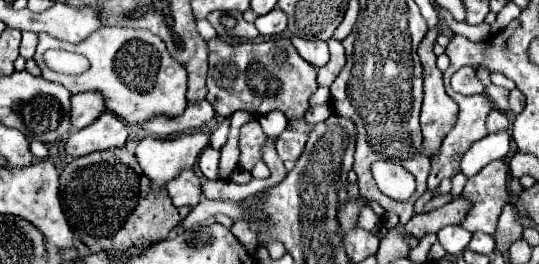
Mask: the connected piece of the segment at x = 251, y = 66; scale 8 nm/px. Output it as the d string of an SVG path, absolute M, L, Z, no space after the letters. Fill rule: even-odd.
M221 39L207 41L209 45L209 75L207 75L207 101L213 105L217 115L229 117L235 111L243 109L255 115L265 115L269 111L281 111L289 121L303 117L309 107L309 97L317 89L317 69L311 67L297 55L297 49L289 39L269 39L269 41L249 41L239 45L229 45Z

